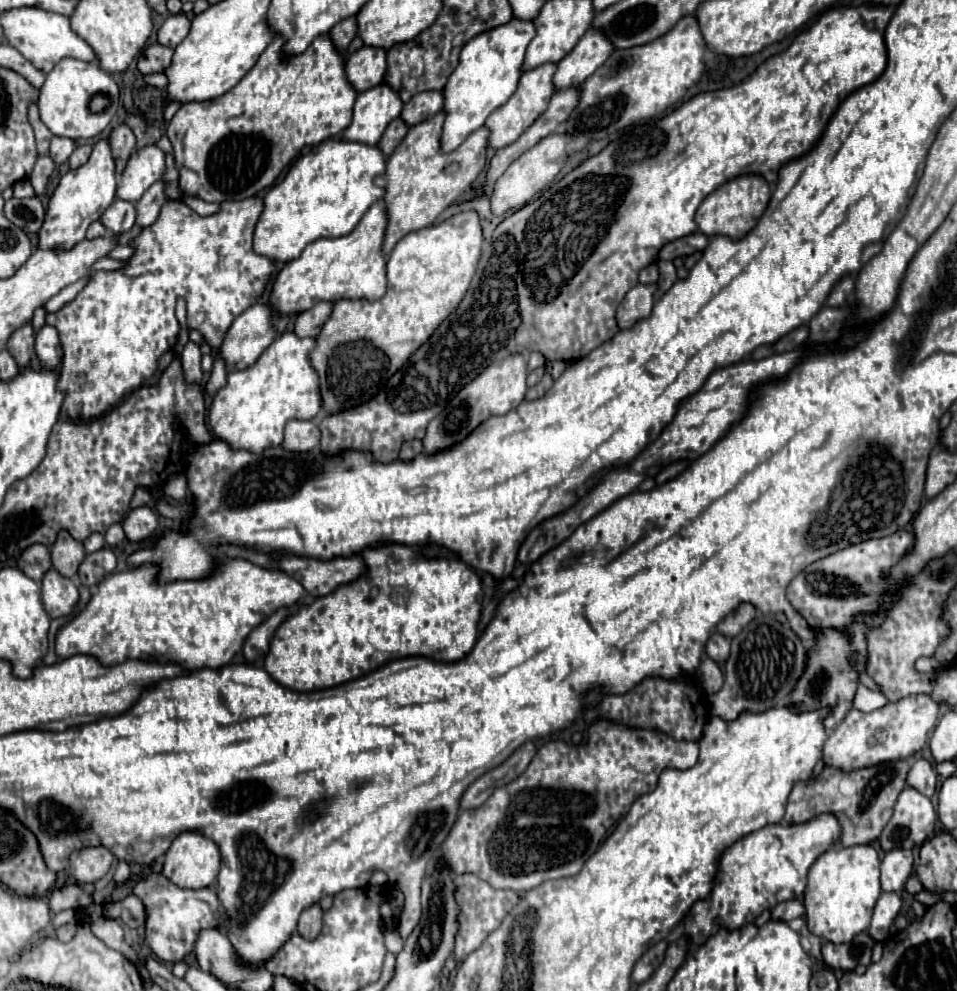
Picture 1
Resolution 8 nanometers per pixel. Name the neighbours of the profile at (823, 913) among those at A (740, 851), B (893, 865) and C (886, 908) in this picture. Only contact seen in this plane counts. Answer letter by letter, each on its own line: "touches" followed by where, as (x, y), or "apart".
A: touches (811, 866)
B: touches (880, 876)
C: touches (872, 910)

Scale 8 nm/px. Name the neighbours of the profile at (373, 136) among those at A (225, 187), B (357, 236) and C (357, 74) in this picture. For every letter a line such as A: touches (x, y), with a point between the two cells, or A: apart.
A: touches (351, 116)
B: apart
C: touches (369, 88)

